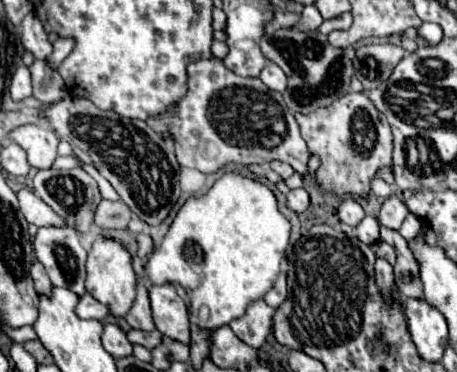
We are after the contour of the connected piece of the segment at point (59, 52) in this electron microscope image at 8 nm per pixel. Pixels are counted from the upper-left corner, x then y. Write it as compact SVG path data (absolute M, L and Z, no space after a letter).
M57 39L57 41L53 43L53 53L51 53L51 57L47 57L47 63L49 63L51 67L59 67L61 61L71 53L73 45L75 45L73 39Z

